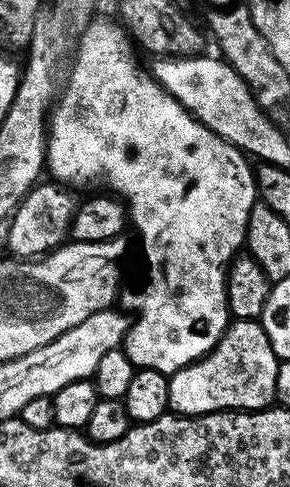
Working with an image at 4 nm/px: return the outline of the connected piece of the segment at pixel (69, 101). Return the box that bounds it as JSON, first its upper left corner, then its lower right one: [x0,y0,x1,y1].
[46,18,258,374]

